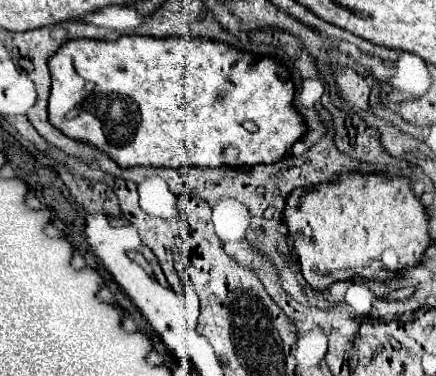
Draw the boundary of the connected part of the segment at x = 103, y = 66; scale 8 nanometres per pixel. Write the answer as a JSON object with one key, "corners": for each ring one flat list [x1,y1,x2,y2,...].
{"corners":[[124,35,122,39,110,43,110,41,92,41,92,39,76,39,76,41,68,41,64,43,50,59,48,59,48,67,52,71,52,89,50,89,50,97,48,97,48,119,50,123,62,131,66,137,92,145,100,151,104,151,112,161,116,161,122,169,130,169,130,167,166,167,166,169,180,169,180,167,210,167,210,169,220,169,226,167,226,157,224,157,224,149,226,147,234,147,236,159,234,159,234,167,254,167,260,163,276,163,280,161,286,151,302,137,302,133,306,131,306,125,300,117,300,113,294,109,292,105,292,97,294,97,294,83,288,79,280,79,278,73,278,63,272,59,260,59,250,63,242,63,242,53,228,47,228,45,220,45,216,41,196,41,190,37,168,37,168,39,156,39,156,37,140,37,140,35]]}

